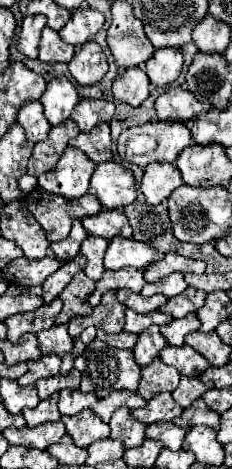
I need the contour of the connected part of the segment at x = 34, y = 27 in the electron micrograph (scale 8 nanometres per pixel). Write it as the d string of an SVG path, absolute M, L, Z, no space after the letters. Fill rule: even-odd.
M25 16L23 24L21 24L21 32L19 32L19 40L17 40L17 50L29 58L37 58L37 46L39 46L39 38L41 38L41 30L45 26L45 18L43 16Z

